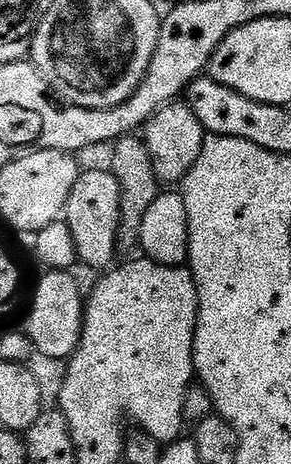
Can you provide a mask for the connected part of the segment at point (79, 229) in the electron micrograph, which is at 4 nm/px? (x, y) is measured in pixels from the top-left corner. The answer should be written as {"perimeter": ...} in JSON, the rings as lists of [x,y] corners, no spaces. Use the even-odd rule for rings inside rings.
{"perimeter":[[[107,168],[81,172],[78,183],[74,183],[74,191],[70,191],[63,220],[70,227],[70,235],[74,235],[74,247],[81,266],[100,270],[111,266],[117,260],[116,236],[120,226],[120,188],[116,176]]]}

